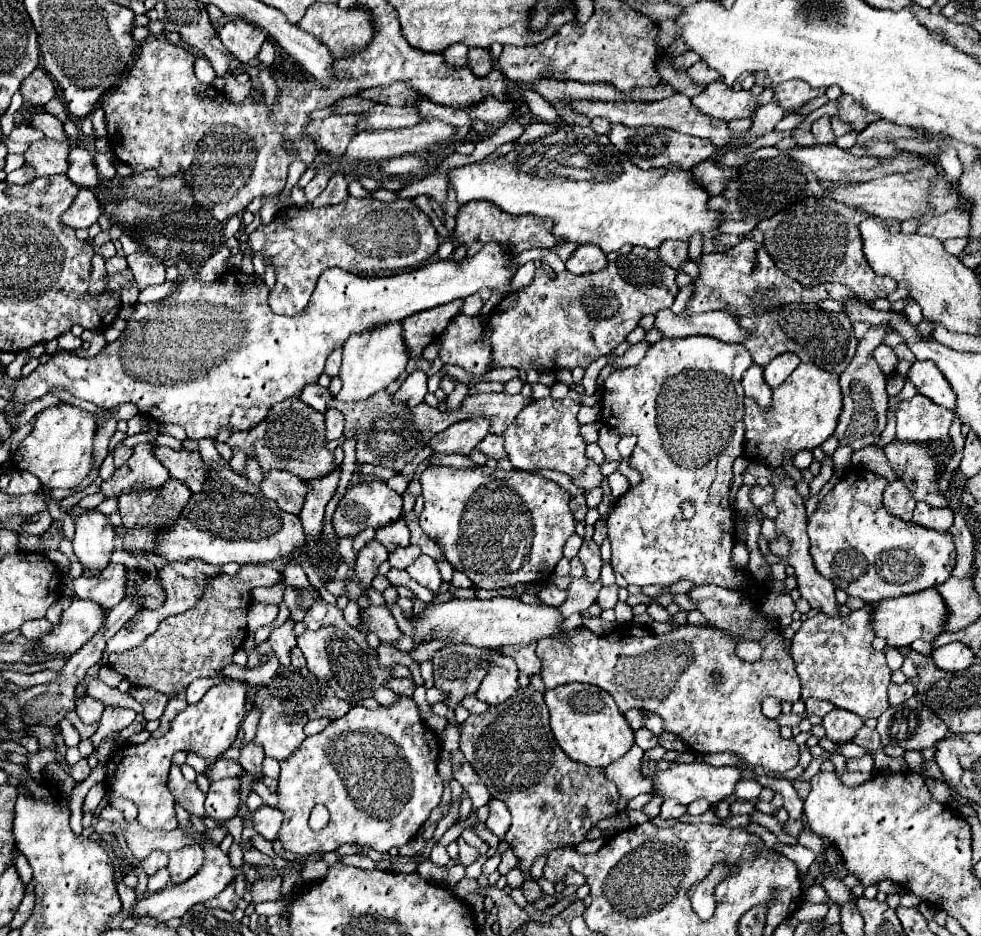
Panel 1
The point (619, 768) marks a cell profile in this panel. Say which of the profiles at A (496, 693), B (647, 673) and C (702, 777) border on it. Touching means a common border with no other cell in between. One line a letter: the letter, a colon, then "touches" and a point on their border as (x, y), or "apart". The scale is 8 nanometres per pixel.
A: apart
B: apart
C: touches (651, 784)

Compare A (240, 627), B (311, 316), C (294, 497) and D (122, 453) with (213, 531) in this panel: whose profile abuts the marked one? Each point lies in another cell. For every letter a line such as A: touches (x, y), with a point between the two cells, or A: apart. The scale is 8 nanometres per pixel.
A: touches (254, 564)
B: touches (206, 436)
C: touches (276, 503)
D: apart

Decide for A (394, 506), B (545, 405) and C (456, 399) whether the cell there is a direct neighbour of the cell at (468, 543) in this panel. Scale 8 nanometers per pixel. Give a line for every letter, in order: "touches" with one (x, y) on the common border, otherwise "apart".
A: apart
B: touches (524, 469)
C: apart

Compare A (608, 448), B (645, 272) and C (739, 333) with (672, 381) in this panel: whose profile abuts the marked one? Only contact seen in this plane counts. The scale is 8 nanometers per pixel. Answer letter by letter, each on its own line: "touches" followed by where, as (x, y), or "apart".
A: touches (613, 427)
B: apart
C: touches (707, 337)

